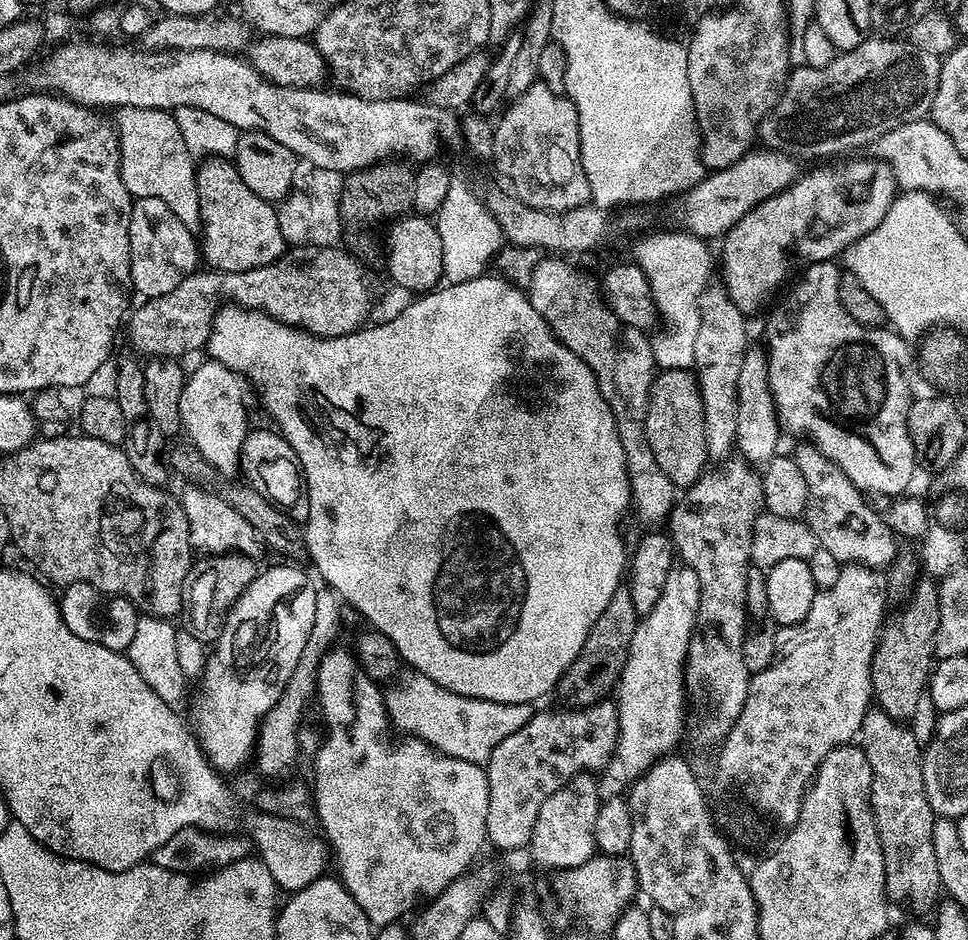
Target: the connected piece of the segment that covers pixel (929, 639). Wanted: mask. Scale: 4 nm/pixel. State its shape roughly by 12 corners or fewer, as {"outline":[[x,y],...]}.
{"outline":[[917,579],[872,659],[875,707],[911,721],[936,656],[940,589]]}

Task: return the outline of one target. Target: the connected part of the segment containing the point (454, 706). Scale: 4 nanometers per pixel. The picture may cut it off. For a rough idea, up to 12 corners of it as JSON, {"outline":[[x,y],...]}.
{"outline":[[409,671],[384,704],[397,733],[487,765],[532,704],[454,694]]}

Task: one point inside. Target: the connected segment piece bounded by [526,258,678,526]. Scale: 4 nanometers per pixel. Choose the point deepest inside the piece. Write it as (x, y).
(620, 357)

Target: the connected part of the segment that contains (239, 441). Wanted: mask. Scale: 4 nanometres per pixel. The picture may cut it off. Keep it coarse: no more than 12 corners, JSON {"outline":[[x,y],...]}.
{"outline":[[211,358],[187,373],[183,431],[221,477],[250,431],[241,377]]}

